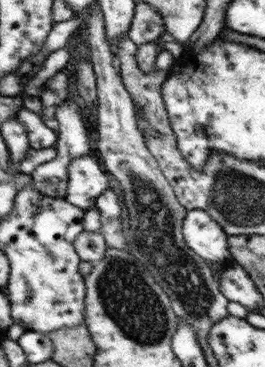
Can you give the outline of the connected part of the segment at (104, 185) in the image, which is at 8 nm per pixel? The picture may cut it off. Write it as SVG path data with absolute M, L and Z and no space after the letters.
M93 155L81 156L69 162L68 187L65 200L77 208L95 207L99 198L109 188L108 174L101 170Z

